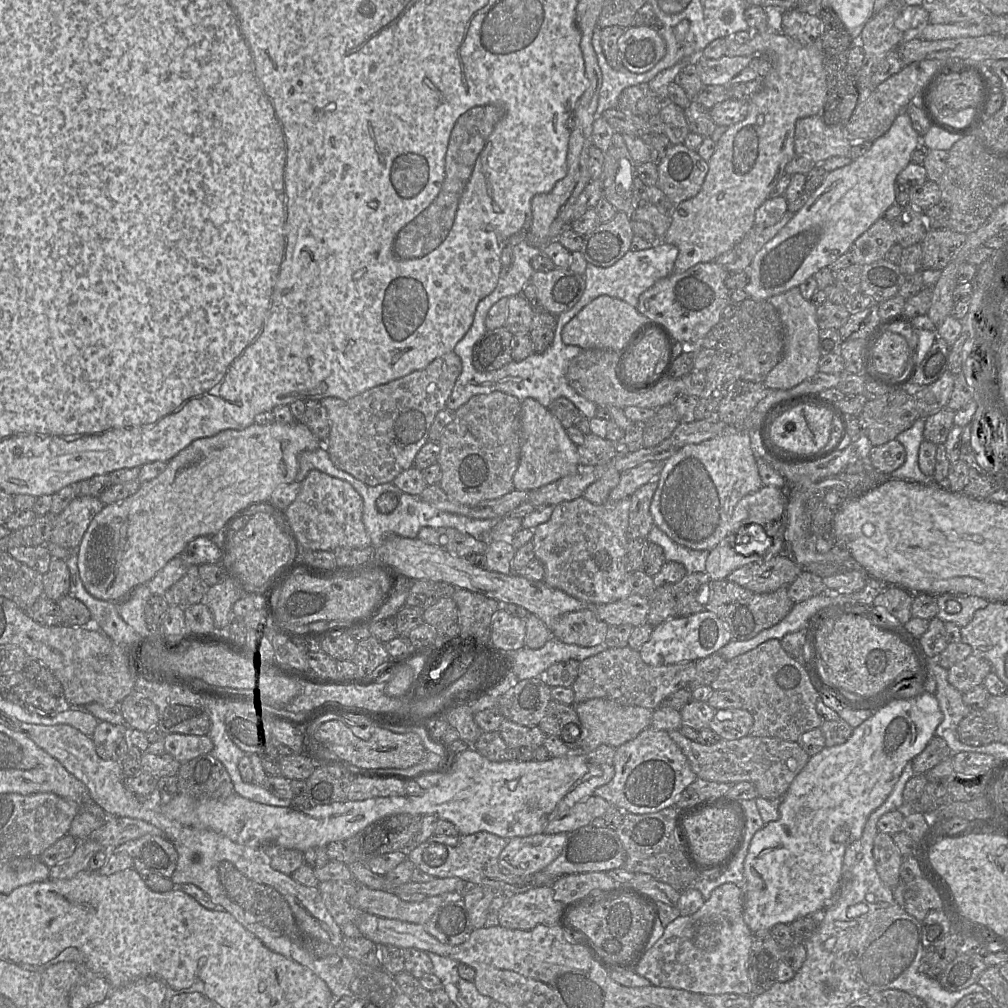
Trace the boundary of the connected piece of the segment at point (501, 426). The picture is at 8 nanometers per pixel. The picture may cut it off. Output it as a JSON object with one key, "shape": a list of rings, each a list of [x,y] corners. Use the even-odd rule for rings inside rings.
{"shape":[[[500,391],[473,396],[455,411],[454,420],[443,430],[437,463],[442,472],[439,486],[451,499],[473,506],[486,500],[497,499],[513,491],[513,477],[520,462],[521,402],[517,397]]]}

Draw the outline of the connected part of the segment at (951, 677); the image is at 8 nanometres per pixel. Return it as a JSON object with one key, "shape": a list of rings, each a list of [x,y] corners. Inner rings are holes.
{"shape":[[[971,654],[948,669],[948,681],[963,694],[982,684],[991,671],[988,660]]]}

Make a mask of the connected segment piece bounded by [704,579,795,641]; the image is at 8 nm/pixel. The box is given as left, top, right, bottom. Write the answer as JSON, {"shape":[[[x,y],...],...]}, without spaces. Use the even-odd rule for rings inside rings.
{"shape":[[[711,579],[708,586],[710,597],[704,610],[713,612],[726,623],[733,640],[752,639],[763,630],[779,623],[795,604],[788,596],[788,587],[781,587],[770,593],[753,593],[727,579],[717,581]]]}

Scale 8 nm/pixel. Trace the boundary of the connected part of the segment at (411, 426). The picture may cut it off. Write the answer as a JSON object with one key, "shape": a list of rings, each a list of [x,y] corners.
{"shape":[[[453,351],[433,360],[425,368],[373,387],[351,399],[327,397],[320,400],[329,418],[329,436],[324,442],[333,464],[370,486],[393,482],[401,472],[411,468],[419,450],[428,442],[429,431],[438,412],[446,408],[455,382],[462,371],[460,357]]]}

